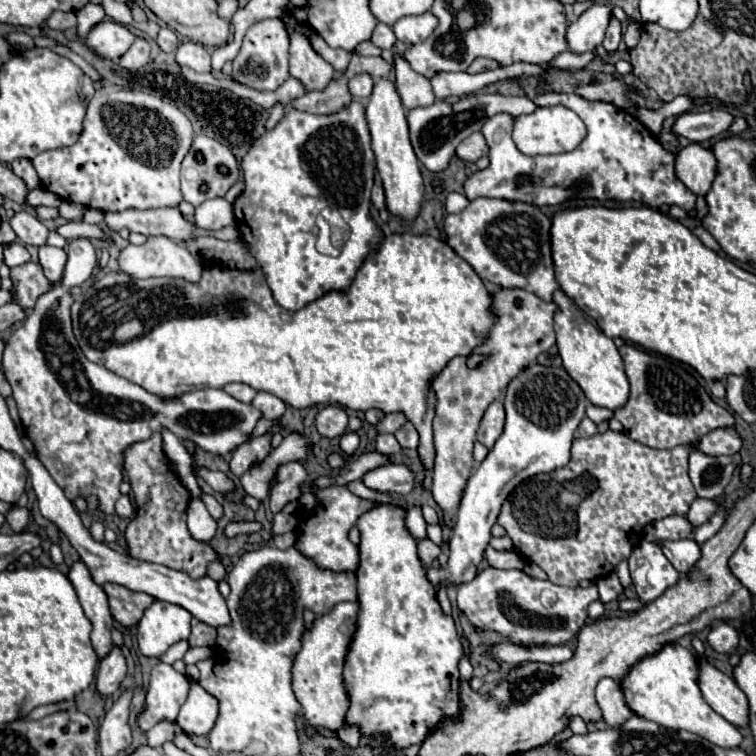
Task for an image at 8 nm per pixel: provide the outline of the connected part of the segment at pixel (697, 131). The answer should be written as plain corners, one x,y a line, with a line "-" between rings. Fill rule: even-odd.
712,109
706,113
684,113
676,117
672,133
686,137
692,143
706,143
724,133
730,127
732,119
734,117
730,113
720,109

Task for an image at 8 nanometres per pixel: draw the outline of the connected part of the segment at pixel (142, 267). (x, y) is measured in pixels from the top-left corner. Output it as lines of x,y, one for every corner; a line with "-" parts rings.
148,237
144,245
128,245
120,251
118,265
122,273
128,273
130,277
136,279
146,279
146,277
174,277
174,279
184,279
190,283
200,281
202,277
202,263
196,261
186,247
178,245
176,241
170,241
168,237

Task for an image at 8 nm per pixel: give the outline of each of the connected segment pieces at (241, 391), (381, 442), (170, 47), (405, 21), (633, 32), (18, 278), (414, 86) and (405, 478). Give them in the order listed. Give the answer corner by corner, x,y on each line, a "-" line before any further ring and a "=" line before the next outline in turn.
228,383
228,385
224,387
224,391
226,391
228,395
232,395
232,397
236,397
238,401
244,401
244,403
250,403
252,397
256,397
256,391
254,391
252,387
244,385
244,383
=
378,435
376,437
376,449
380,453
386,453
386,455
392,455
392,453
400,453
402,447
398,445
396,437
394,435
=
162,27
160,33
158,33
158,37
156,37
156,43
158,43
158,47
162,51
168,53
168,51
174,51
178,47
178,37
176,37
176,33
172,29
=
428,11
422,15
402,17
400,21
394,23
394,33
396,33
398,41
402,41
406,45
416,45
416,43
428,39
432,35
432,31
436,29
436,25
438,25
436,17
=
630,23
630,25
626,27
626,31
624,31
622,39
624,39
624,43
626,43
628,51
630,51
630,49
634,49
634,47
636,47
636,43
638,43
638,39
640,39
640,23
=
24,263
10,269
14,297
12,301
18,303
24,311
32,309
36,297
50,289
50,281
44,277
42,267
38,263
=
396,59
394,69
396,69
396,89
398,89
398,95
406,109
428,107
436,101
430,81
426,77
422,77
420,73
412,71
412,67
408,65
406,59
=
382,465
372,471
368,471
362,477
362,483
378,493
398,493
406,495
414,489
414,475
406,465

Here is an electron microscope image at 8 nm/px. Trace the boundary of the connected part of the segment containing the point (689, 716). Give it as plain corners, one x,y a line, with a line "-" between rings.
678,643
666,645
656,655
644,657
636,663
624,677
622,691
628,707
644,719
656,721
668,729
686,729
722,749
734,749
742,743
740,731
704,701
698,685
698,659

